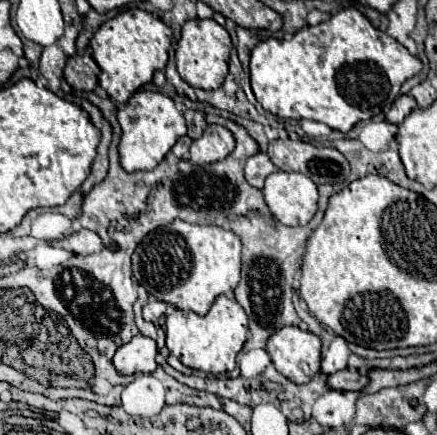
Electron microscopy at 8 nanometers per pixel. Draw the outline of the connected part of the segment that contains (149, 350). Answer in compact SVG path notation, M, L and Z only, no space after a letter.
M135 335L129 343L121 345L113 357L113 365L121 375L153 373L157 363L157 345L151 337Z

